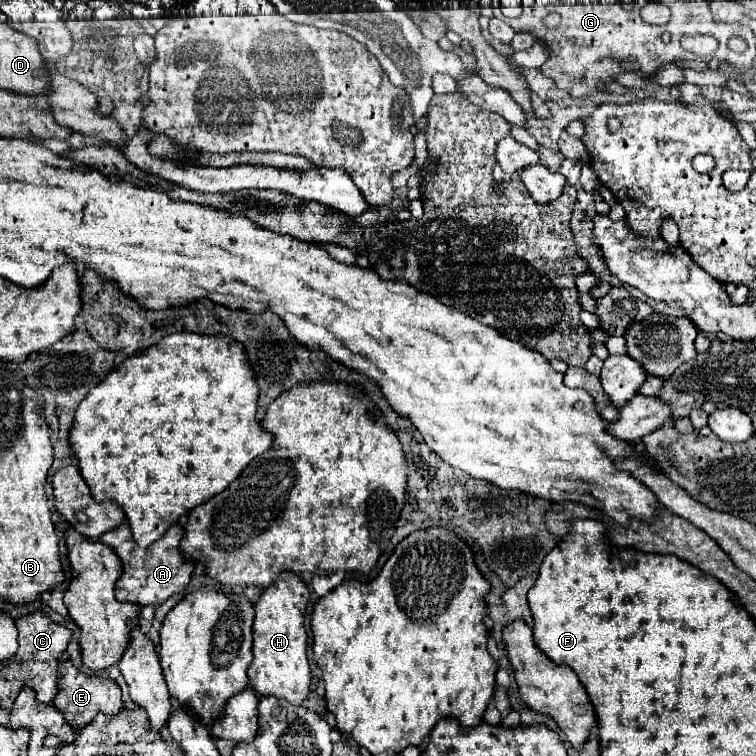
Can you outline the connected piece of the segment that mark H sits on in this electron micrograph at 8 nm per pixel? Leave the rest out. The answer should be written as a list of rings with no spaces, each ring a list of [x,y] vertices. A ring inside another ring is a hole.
[[[293,572],[277,576],[273,586],[265,588],[255,604],[253,624],[253,662],[247,670],[249,680],[259,696],[277,696],[293,706],[299,706],[311,686],[311,670],[307,660],[307,630],[305,610],[309,602],[307,584]]]

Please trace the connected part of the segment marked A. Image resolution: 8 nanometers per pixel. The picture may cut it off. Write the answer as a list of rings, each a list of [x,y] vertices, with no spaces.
[[[125,522],[119,524],[117,528],[105,532],[99,540],[103,544],[111,546],[117,552],[117,556],[121,558],[121,562],[123,562],[123,574],[119,576],[119,580],[115,584],[115,596],[121,602],[133,602],[133,604],[145,606],[145,604],[161,604],[169,596],[181,592],[189,584],[193,568],[195,568],[195,564],[179,548],[179,542],[181,542],[183,534],[185,534],[185,528],[179,522],[175,522],[165,532],[165,536],[161,540],[157,540],[149,548],[141,548],[133,540],[131,528]]]

